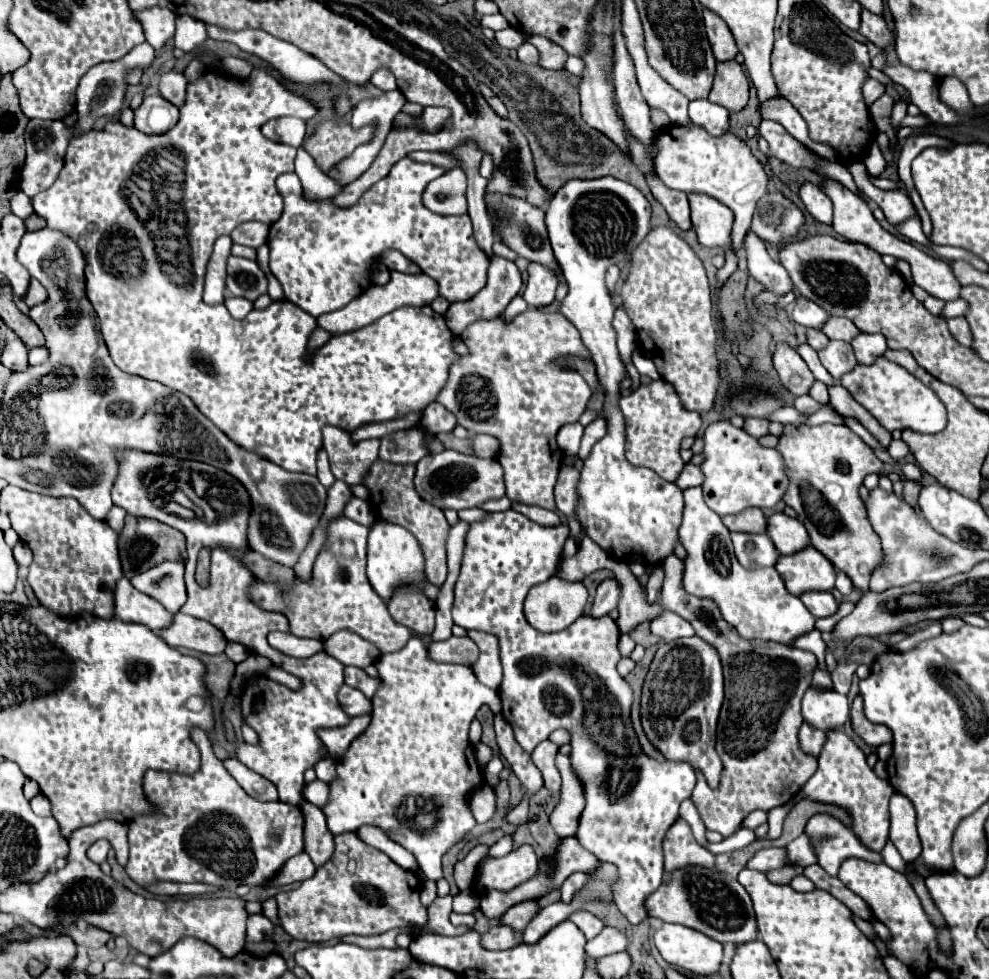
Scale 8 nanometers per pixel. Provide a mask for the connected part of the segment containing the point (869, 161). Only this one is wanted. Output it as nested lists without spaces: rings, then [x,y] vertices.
[[[873,140],[871,148],[867,148],[867,156],[865,156],[863,164],[865,164],[865,168],[867,168],[867,172],[869,172],[871,176],[879,176],[879,174],[883,172],[883,168],[885,168],[885,158],[883,158],[883,154],[881,154],[881,150],[879,150],[877,140]]]

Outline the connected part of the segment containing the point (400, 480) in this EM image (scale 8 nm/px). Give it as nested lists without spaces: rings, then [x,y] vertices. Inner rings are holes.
[[[377,458],[369,472],[363,478],[363,486],[369,490],[369,502],[375,510],[375,516],[379,522],[391,522],[407,528],[423,548],[425,556],[425,576],[431,580],[431,584],[443,584],[447,576],[447,556],[445,556],[445,538],[449,532],[449,524],[443,516],[441,508],[435,508],[433,504],[427,504],[419,500],[419,494],[415,492],[415,464],[393,464],[387,460]]]

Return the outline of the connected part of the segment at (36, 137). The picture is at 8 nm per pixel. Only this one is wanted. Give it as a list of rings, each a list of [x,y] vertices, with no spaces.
[[[29,120],[25,128],[25,146],[27,158],[25,166],[20,172],[19,187],[29,198],[37,195],[41,190],[50,188],[58,178],[59,170],[65,160],[65,150],[73,132],[61,120]]]

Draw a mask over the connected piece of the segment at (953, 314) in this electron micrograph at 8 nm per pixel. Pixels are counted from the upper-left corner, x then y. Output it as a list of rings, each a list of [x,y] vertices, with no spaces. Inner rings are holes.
[[[953,300],[953,302],[947,302],[941,316],[947,320],[947,318],[957,318],[957,316],[963,316],[967,312],[967,302],[965,300]]]

